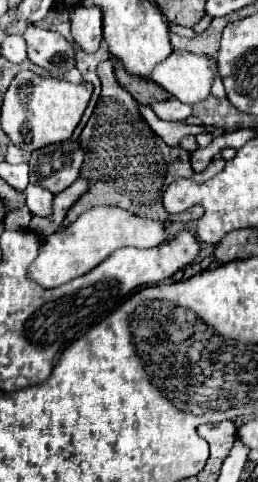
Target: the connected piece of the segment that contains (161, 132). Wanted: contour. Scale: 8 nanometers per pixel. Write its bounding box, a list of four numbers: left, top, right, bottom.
[141,106,217,146]

